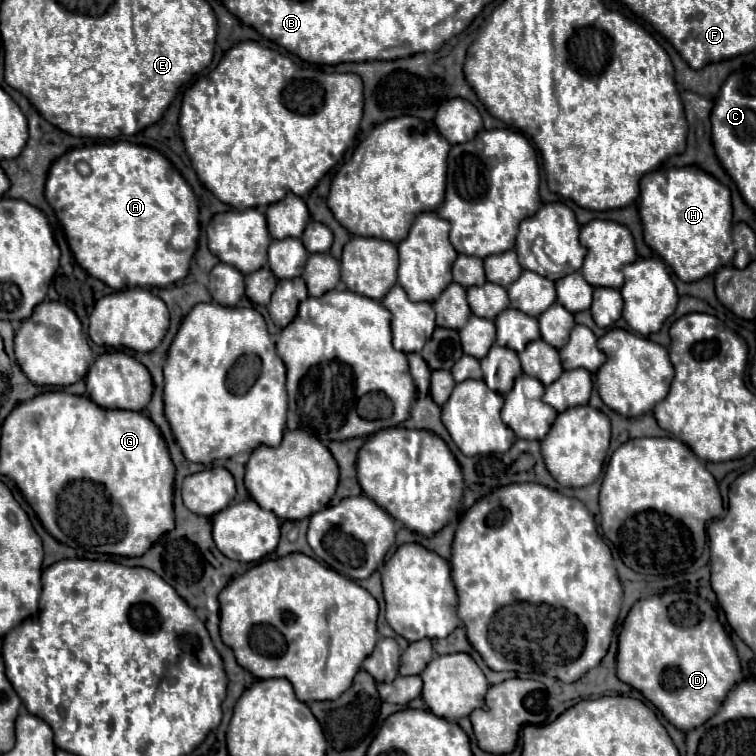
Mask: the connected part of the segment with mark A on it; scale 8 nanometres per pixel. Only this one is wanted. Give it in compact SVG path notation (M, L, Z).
M128 141L70 149L50 167L46 199L60 219L76 261L108 287L116 291L130 287L164 287L186 277L198 241L198 201L178 169L156 149Z

